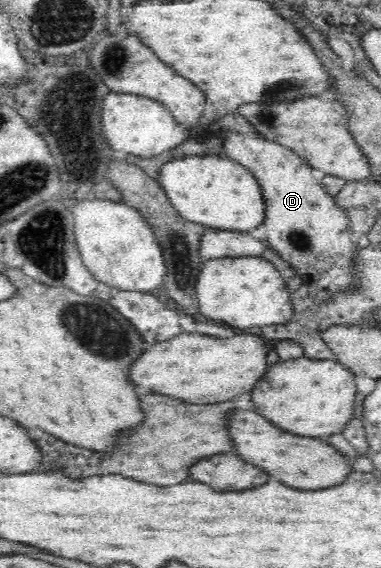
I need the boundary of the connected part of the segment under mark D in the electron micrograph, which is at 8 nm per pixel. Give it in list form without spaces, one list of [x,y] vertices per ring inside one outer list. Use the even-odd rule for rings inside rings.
[[[236,111],[217,119],[209,132],[223,132],[225,134],[225,152],[230,160],[244,165],[258,179],[261,184],[265,205],[265,229],[268,245],[280,258],[290,266],[290,269],[302,279],[306,285],[309,297],[321,305],[331,301],[337,295],[359,291],[359,270],[357,270],[357,257],[359,257],[359,243],[353,239],[351,220],[347,211],[341,208],[336,199],[328,195],[320,184],[318,173],[309,167],[298,155],[277,142],[267,140],[259,134],[242,115]]]

